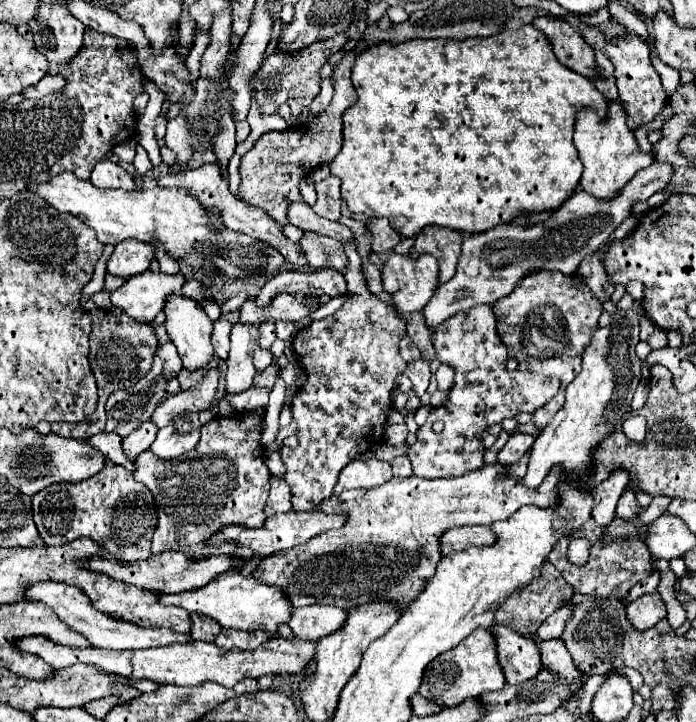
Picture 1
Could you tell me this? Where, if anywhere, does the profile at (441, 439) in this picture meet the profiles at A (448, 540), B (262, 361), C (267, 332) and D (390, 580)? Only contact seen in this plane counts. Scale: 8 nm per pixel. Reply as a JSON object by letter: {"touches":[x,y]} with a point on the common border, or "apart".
{"A":"apart","B":"apart","C":"apart","D":{"touches":[449,477]}}

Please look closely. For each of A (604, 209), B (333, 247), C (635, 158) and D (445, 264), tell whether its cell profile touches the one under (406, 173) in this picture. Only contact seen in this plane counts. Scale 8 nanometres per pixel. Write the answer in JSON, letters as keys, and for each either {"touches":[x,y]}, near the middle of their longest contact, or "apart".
{"A":{"touches":[486,230]},"B":"apart","C":{"touches":[574,142]},"D":{"touches":[440,226]}}

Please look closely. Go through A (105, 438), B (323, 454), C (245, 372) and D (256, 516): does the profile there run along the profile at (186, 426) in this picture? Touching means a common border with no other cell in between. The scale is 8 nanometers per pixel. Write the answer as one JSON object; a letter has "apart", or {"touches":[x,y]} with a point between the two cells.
{"A":"apart","B":"apart","C":"apart","D":{"touches":[179,455]}}

